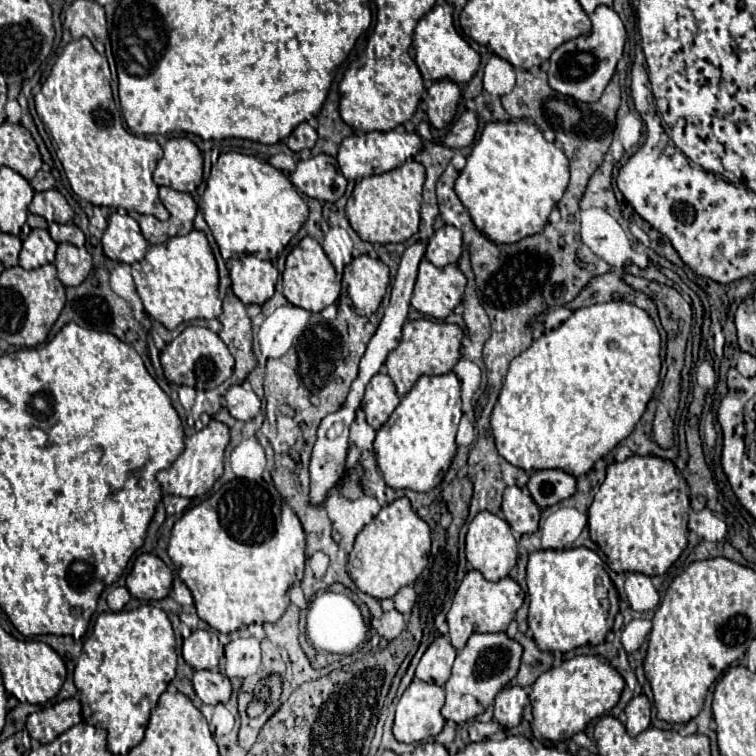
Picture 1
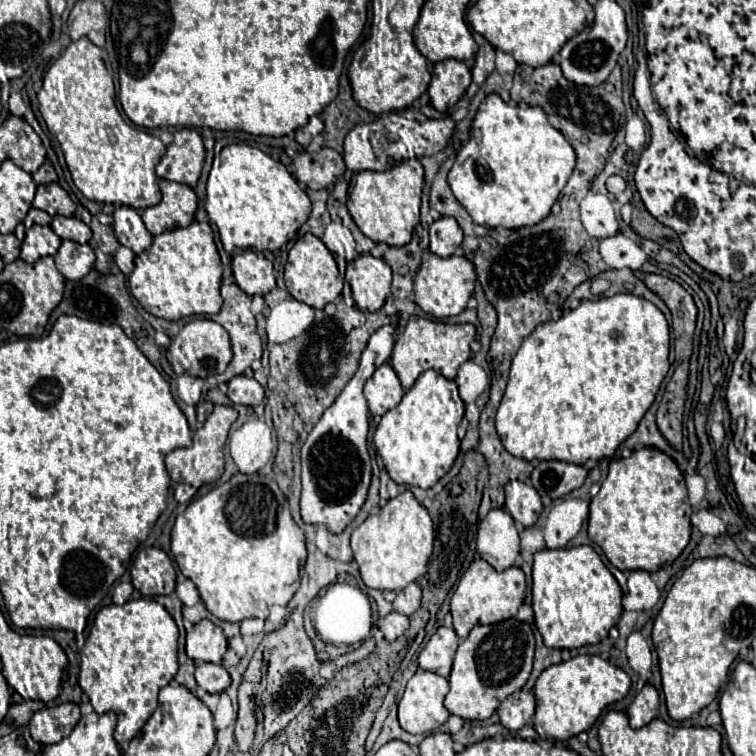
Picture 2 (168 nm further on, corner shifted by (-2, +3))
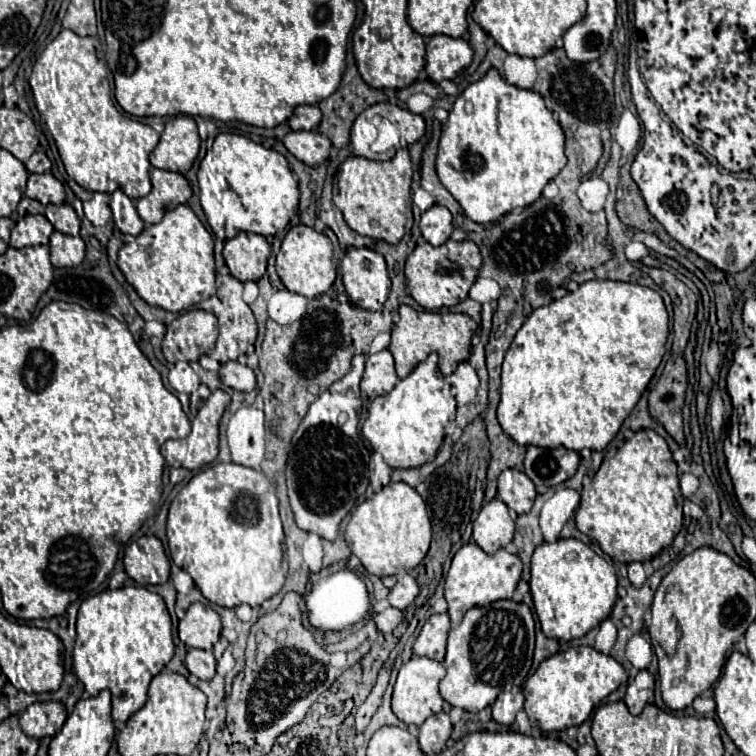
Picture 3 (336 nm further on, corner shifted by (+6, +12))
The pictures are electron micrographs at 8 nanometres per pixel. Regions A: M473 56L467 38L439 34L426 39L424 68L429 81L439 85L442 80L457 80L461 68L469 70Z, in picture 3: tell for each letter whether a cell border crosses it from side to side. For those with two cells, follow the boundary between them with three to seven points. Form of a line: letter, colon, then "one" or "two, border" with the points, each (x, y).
A: one

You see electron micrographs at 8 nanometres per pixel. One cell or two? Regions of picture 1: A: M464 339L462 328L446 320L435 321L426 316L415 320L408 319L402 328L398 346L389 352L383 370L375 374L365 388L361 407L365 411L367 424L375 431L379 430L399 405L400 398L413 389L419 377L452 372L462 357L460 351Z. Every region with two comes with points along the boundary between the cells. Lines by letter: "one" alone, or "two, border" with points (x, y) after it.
A: two, border (383, 370), (390, 377), (399, 398)

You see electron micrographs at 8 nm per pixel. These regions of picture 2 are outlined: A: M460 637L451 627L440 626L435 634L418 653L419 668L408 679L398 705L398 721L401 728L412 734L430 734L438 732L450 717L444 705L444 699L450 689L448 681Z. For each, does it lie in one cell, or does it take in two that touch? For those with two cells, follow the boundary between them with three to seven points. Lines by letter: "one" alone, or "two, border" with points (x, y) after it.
A: two, border (419, 668), (431, 670), (447, 678)

